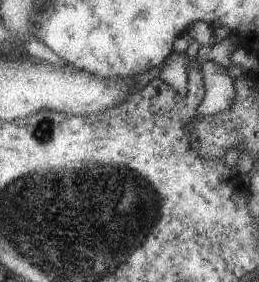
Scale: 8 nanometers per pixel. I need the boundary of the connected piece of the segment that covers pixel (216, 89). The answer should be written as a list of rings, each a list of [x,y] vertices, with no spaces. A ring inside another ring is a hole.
[[[206,60],[200,65],[204,97],[197,105],[196,112],[201,116],[214,115],[225,110],[233,100],[233,81],[225,68],[211,60]]]

